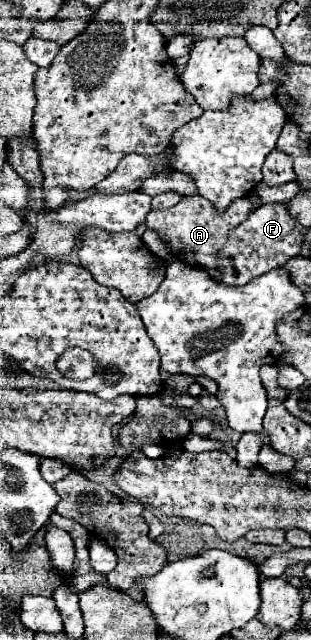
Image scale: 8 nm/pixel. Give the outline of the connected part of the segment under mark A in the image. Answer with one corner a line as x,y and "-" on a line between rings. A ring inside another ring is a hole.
183,196
179,204
167,210
151,210
147,214
147,228
157,230
169,244
171,244
171,256
175,260
185,260
191,266
197,268
215,268
217,266
217,250
225,244
229,230
239,226
249,212
253,210
253,204
249,198
235,200
225,214
219,214
211,202
207,202
203,196

